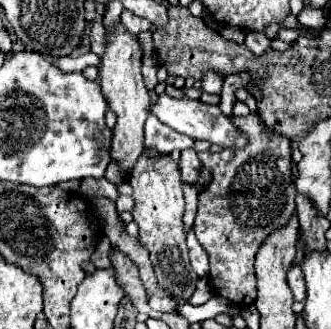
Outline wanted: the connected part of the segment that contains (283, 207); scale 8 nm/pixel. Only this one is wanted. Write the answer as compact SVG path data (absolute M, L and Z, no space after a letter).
M235 117L235 123L241 131L247 131L249 143L245 151L219 151L219 153L209 153L203 151L199 153L199 159L205 169L211 171L213 179L209 187L205 187L199 193L199 207L197 207L197 217L195 217L195 235L201 247L209 255L209 281L215 289L217 295L233 301L235 305L253 305L257 297L255 289L255 253L259 249L259 243L263 241L263 235L267 231L273 231L275 227L283 227L287 223L287 215L295 211L295 187L291 179L291 141L275 131L263 133L263 121L259 117Z

